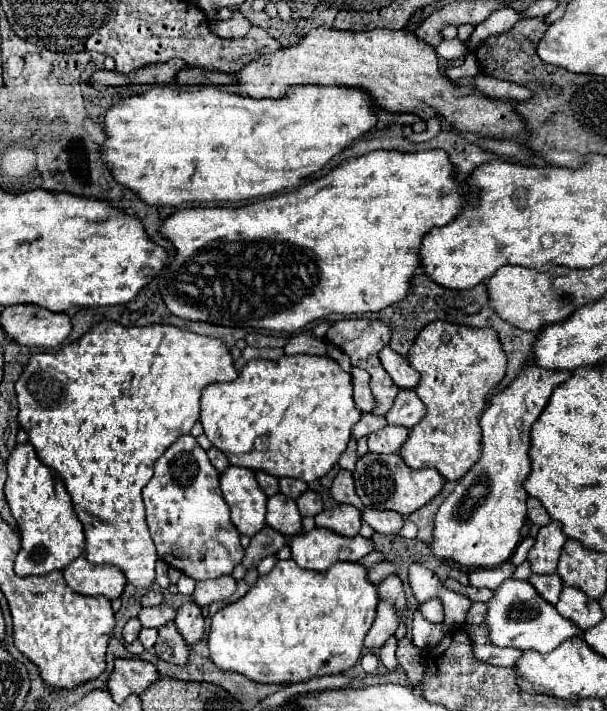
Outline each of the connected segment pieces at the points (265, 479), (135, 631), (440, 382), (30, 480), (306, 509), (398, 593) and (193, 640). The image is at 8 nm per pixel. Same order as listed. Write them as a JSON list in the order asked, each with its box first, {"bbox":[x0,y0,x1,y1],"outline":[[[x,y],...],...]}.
[{"bbox":[256,472,280,496],"outline":[[[256,472],[256,480],[258,480],[260,488],[262,488],[268,496],[274,496],[274,494],[280,492],[280,488],[278,488],[278,478],[274,478],[274,476],[270,476],[270,474],[264,474],[264,472]]]},{"bbox":[124,618,142,644],"outline":[[[130,618],[130,620],[126,622],[126,626],[124,626],[124,642],[130,644],[130,642],[138,640],[140,630],[142,630],[142,624],[140,624],[136,618]]]},{"bbox":[400,324,506,482],"outline":[[[430,324],[420,334],[418,340],[412,344],[408,352],[408,362],[420,372],[418,382],[418,398],[426,404],[426,416],[410,430],[406,444],[400,448],[400,456],[412,470],[420,468],[436,468],[444,480],[456,482],[460,480],[480,458],[482,450],[482,430],[480,430],[480,416],[486,408],[488,394],[502,382],[506,374],[506,356],[498,344],[498,334],[492,328],[462,328],[452,324]]]},{"bbox":[4,442,86,576],"outline":[[[30,442],[16,444],[6,460],[6,468],[8,480],[4,492],[22,538],[22,548],[16,556],[14,572],[18,576],[42,576],[54,570],[64,570],[86,548],[84,528],[72,508],[72,500],[64,482],[54,470],[40,462]]]},{"bbox":[296,490,322,516],"outline":[[[312,490],[304,492],[296,500],[296,504],[298,504],[298,510],[300,510],[302,516],[316,516],[316,514],[322,512],[322,498],[320,498],[318,492],[312,492]]]},{"bbox":[378,574,408,624],"outline":[[[394,574],[384,578],[378,584],[378,592],[380,592],[380,598],[394,600],[394,604],[398,606],[398,612],[402,616],[402,624],[406,624],[406,618],[408,618],[408,596],[406,596],[406,586],[400,582],[400,578],[394,576]]]},{"bbox":[174,602,206,650],"outline":[[[194,602],[182,604],[178,608],[178,616],[174,620],[178,632],[186,640],[186,646],[192,650],[206,636],[206,622],[200,608]]]}]

